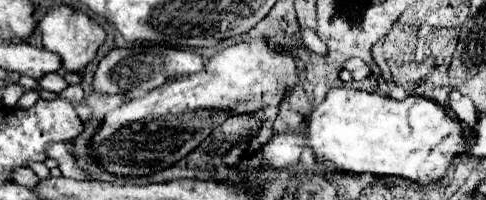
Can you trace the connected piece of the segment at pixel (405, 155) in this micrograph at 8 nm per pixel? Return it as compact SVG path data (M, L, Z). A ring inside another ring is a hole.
M332 88L300 128L272 132L270 140L260 144L258 150L252 150L248 144L242 158L260 156L262 168L288 168L300 164L302 154L310 152L316 160L326 160L328 166L340 172L402 176L412 182L430 184L446 174L454 156L468 152L468 140L470 136L428 98L408 96L394 100L352 88Z

